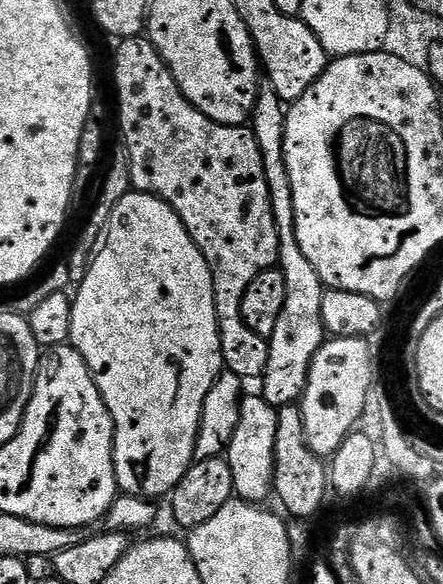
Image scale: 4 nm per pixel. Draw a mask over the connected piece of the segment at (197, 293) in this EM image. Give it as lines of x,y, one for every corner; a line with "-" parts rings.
130,193
124,195
115,205
107,224
105,244
100,244
99,250
90,258
89,268
83,281
76,288
77,295
72,296
71,333
69,343
83,357
103,401
107,405
109,415
113,419
113,464
118,488
124,494
138,495
150,501
160,500
160,495
168,496
179,485
179,481
188,473
195,460
195,437
199,429
199,421
203,413
203,401
207,393
211,393
211,385
221,376
225,362
221,356
221,338
217,328
217,314
215,313
215,293
213,292
213,278
211,269
203,257
203,253
191,241
183,221
174,213
172,207
156,195
144,193

